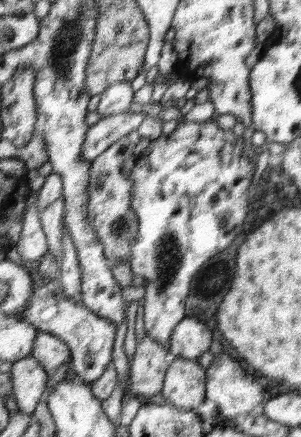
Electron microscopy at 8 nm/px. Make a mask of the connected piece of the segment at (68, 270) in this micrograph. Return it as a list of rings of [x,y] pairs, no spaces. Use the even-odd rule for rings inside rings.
[[[62,220],[62,232],[64,232],[64,264],[61,264],[62,276],[60,282],[63,286],[64,294],[68,299],[80,302],[82,297],[81,268],[78,261],[78,250],[72,241],[71,234]]]

